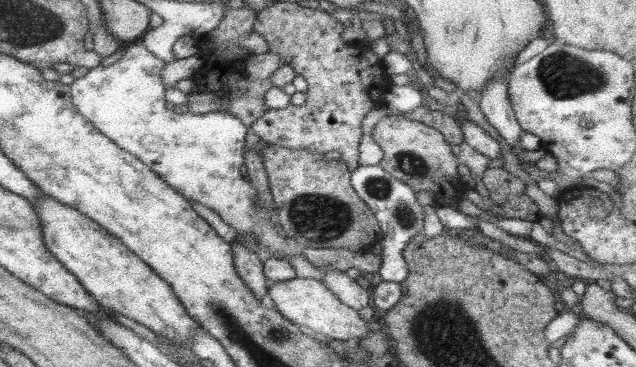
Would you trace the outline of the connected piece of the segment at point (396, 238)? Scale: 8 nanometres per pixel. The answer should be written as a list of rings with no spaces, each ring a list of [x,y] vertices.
[[[358,165],[350,174],[350,186],[356,196],[362,200],[372,212],[379,223],[381,236],[379,239],[381,260],[377,269],[381,281],[402,283],[407,278],[407,265],[403,258],[404,246],[416,235],[422,232],[424,212],[422,205],[414,198],[414,191],[404,185],[402,181],[394,179],[379,165]]]

